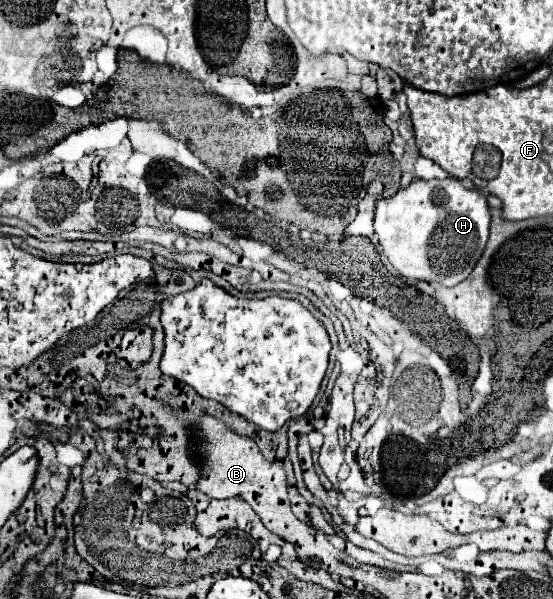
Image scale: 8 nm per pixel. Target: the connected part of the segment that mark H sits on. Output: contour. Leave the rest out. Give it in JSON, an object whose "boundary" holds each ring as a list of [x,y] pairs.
{"boundary":[[[415,178],[407,188],[399,190],[395,196],[381,198],[375,210],[375,234],[381,252],[387,256],[387,260],[395,262],[397,270],[409,270],[409,274],[415,274],[415,280],[437,282],[443,286],[455,286],[469,276],[487,244],[489,222],[491,212],[487,200],[475,188],[465,188],[463,182],[457,178],[429,182]]]}

